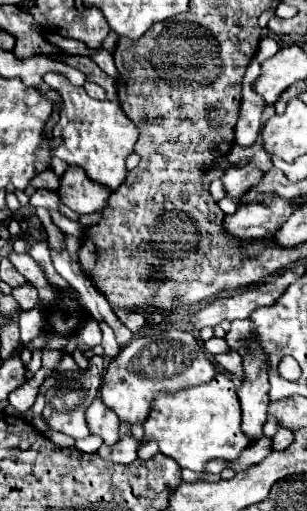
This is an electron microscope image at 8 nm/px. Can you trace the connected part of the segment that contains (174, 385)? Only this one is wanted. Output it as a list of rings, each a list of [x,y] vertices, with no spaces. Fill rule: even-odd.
[[[180,329],[158,331],[154,335],[138,335],[132,343],[122,347],[118,357],[114,357],[104,373],[104,383],[100,387],[100,399],[104,405],[118,415],[122,423],[142,425],[154,407],[156,397],[162,389],[176,393],[178,389],[204,385],[216,375],[216,367],[204,353],[202,343],[190,333]]]

